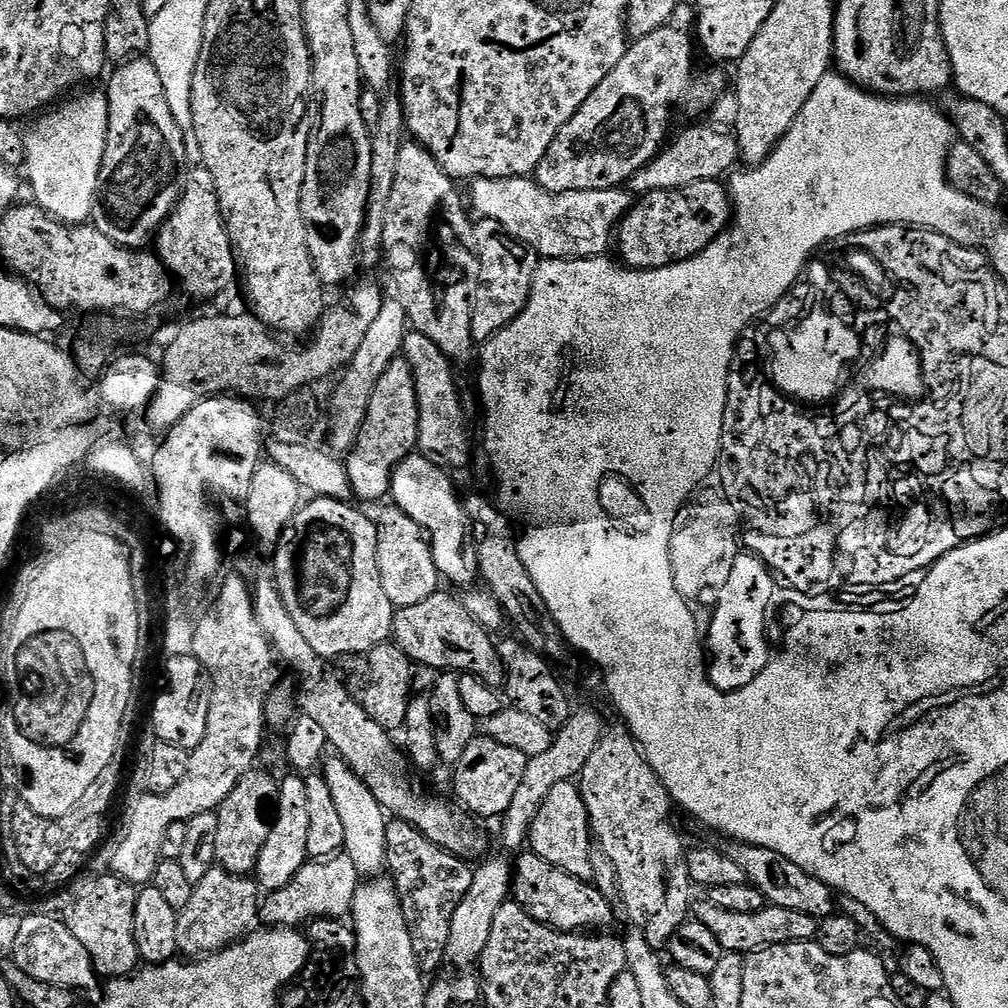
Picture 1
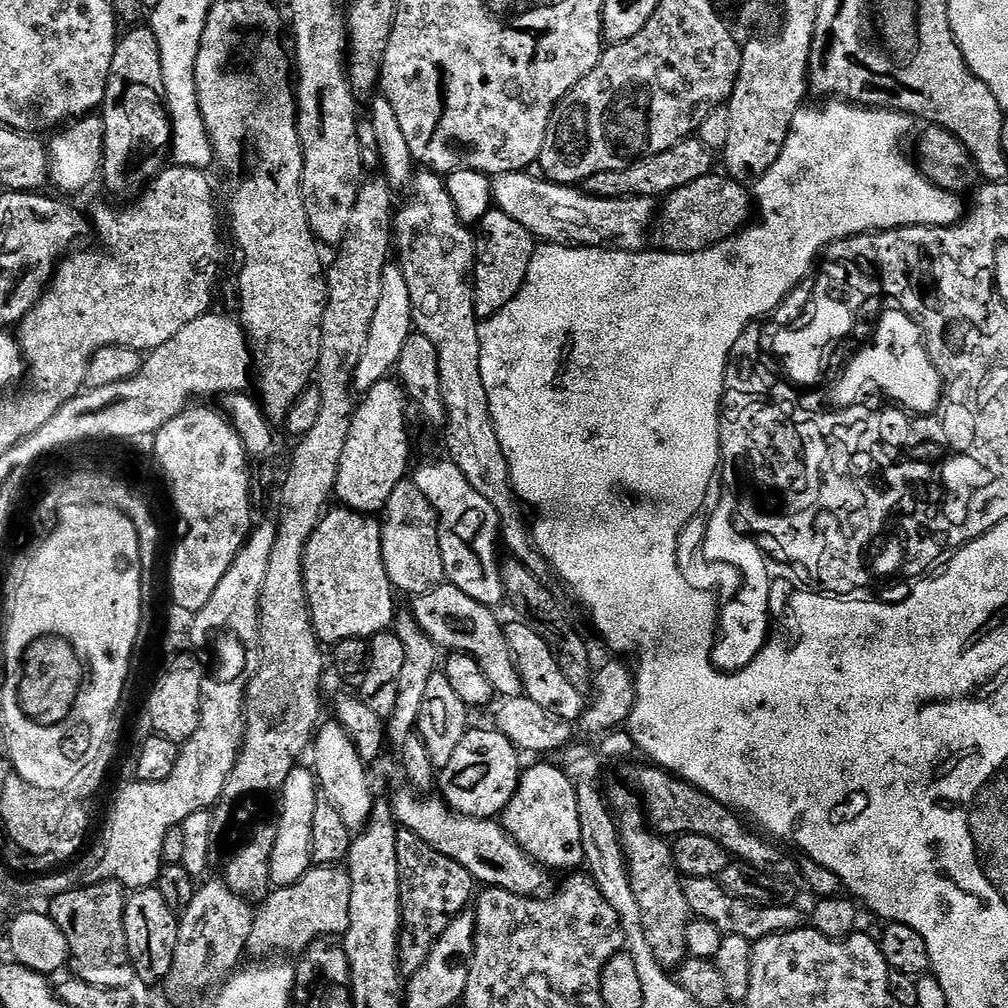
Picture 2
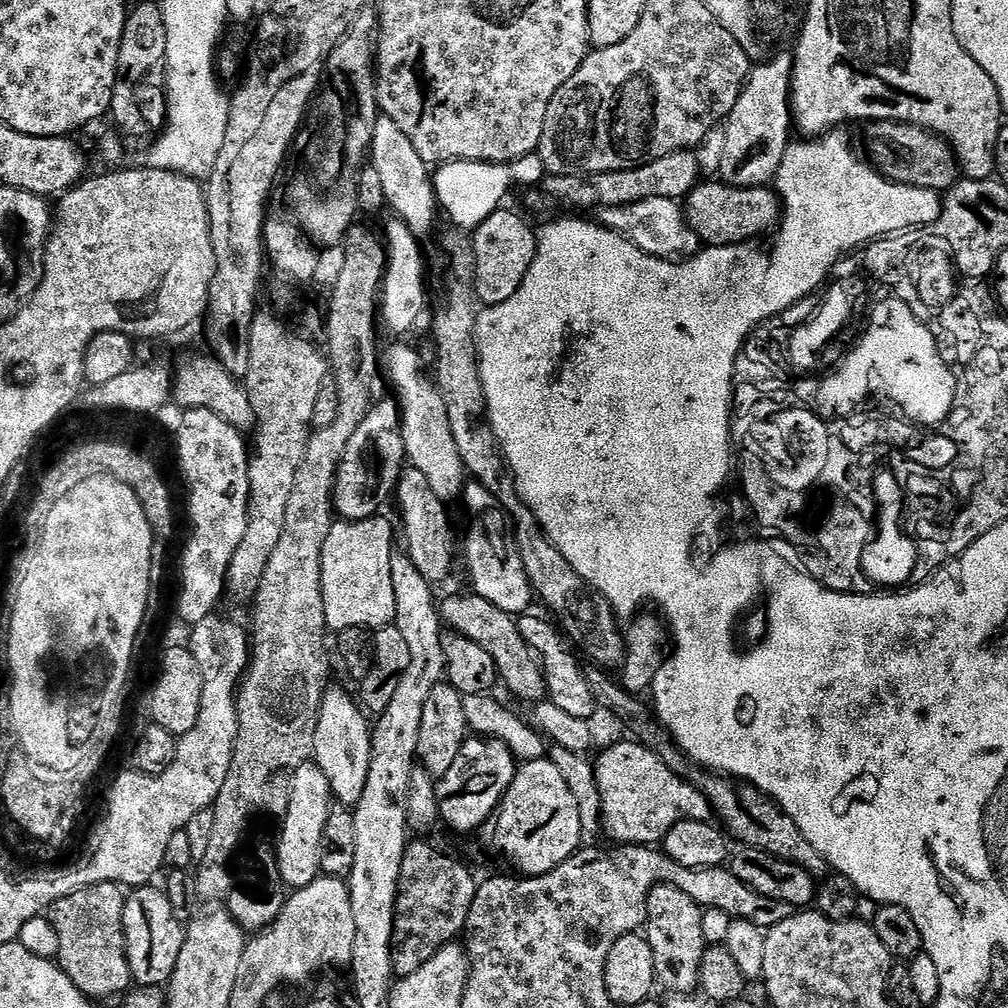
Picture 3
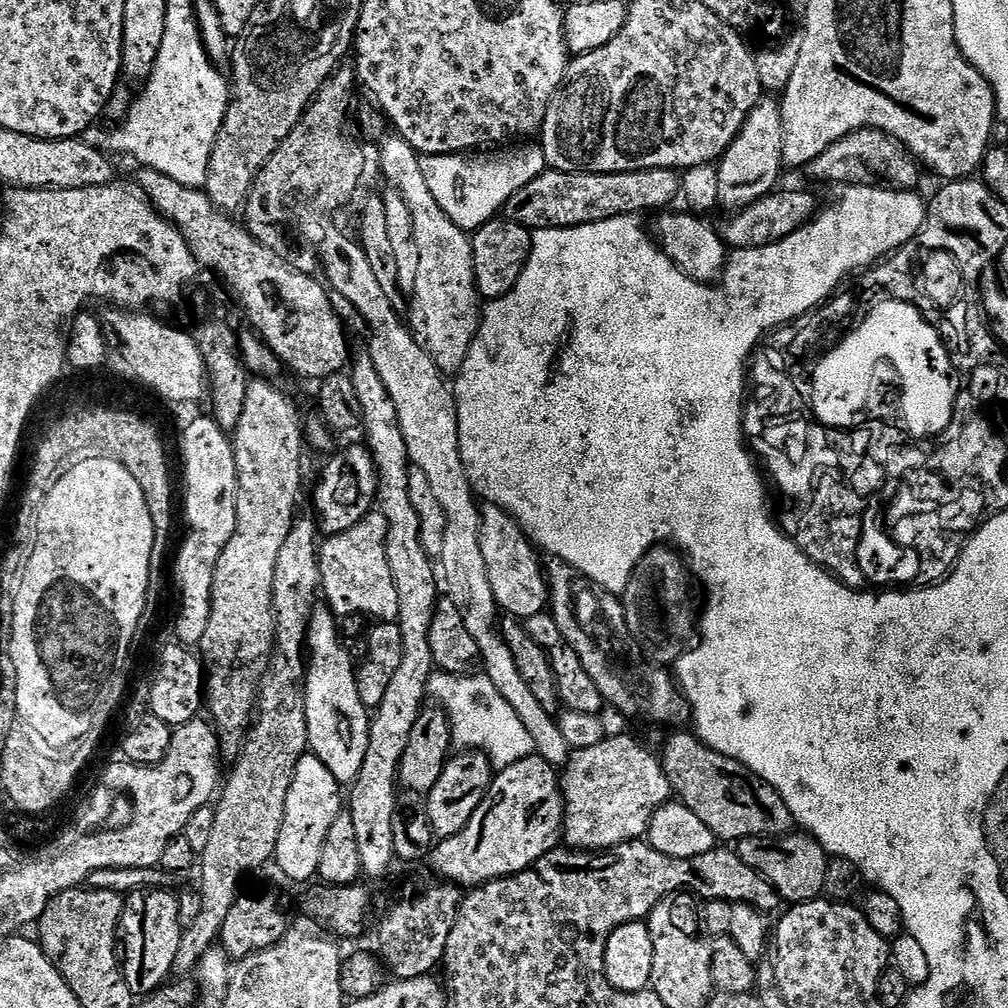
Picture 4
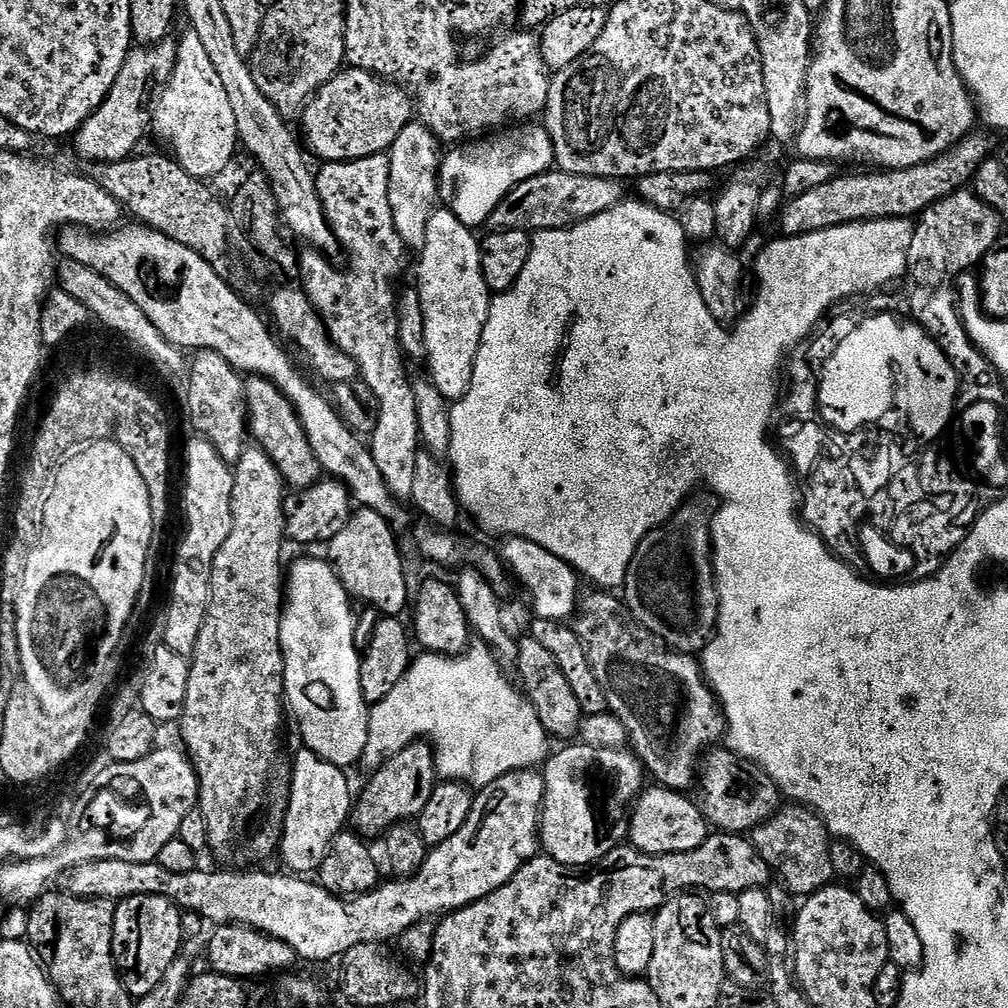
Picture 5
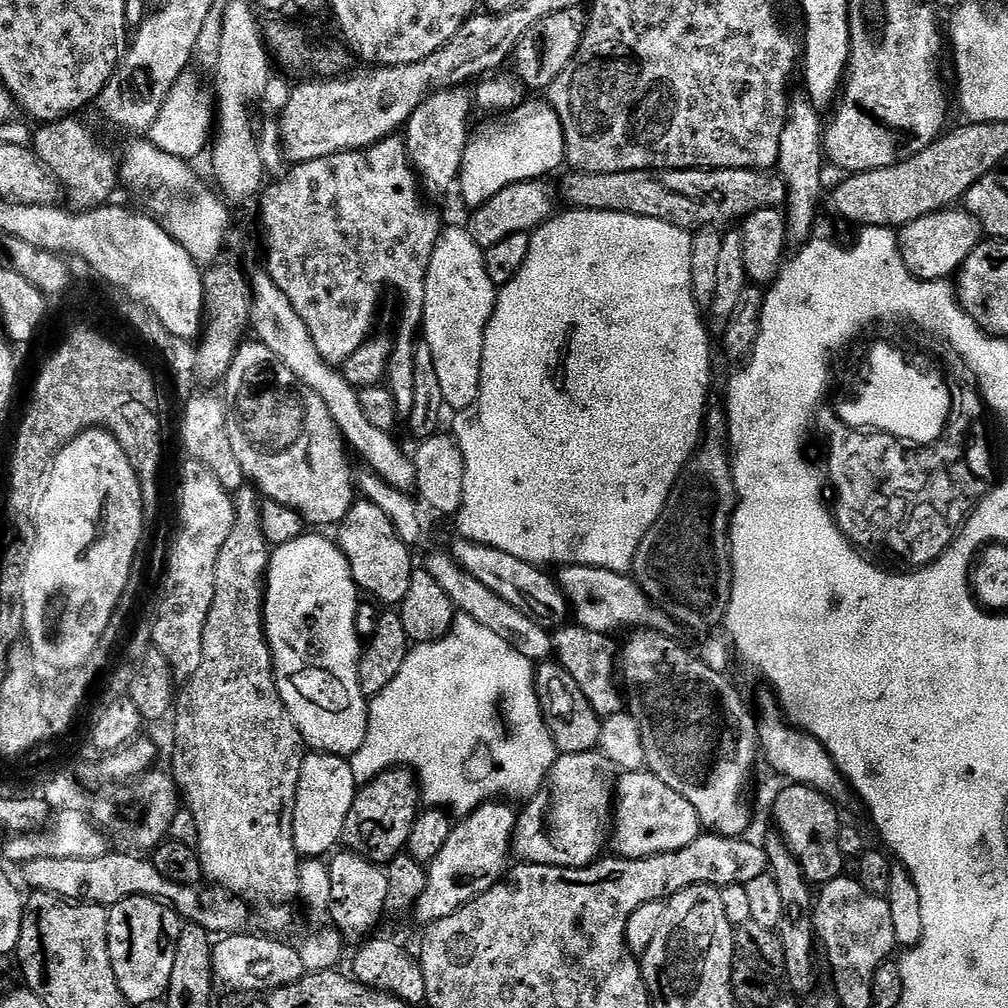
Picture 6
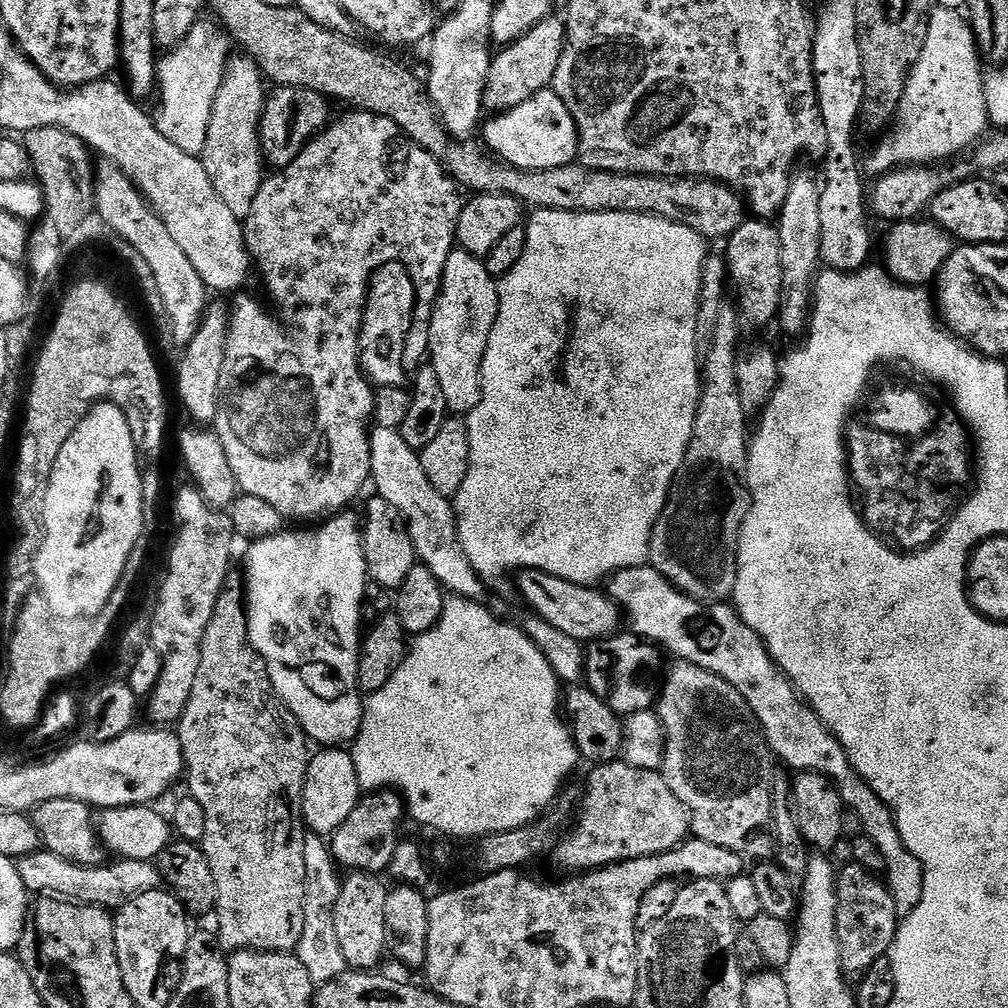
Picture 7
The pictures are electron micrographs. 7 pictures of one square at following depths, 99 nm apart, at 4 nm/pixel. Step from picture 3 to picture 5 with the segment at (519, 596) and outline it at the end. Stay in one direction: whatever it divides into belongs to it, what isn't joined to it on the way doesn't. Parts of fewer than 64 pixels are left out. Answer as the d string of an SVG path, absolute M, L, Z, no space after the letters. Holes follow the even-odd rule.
M525 536L507 537L503 544L504 549L499 549L498 555L504 561L511 579L515 583L517 580L528 591L532 608L536 611L535 619L571 621L577 615L578 605L582 600L582 577L575 567L558 558L558 554L550 554L549 548L538 546L538 542L530 542Z

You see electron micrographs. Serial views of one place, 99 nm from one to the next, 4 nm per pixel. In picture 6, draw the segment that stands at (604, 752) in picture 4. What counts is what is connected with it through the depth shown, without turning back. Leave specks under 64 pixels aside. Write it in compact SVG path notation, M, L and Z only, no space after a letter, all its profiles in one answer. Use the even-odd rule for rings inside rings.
M599 750L557 755L546 786L531 797L532 805L519 813L515 859L559 868L587 868L595 864L610 840L617 779L618 769Z

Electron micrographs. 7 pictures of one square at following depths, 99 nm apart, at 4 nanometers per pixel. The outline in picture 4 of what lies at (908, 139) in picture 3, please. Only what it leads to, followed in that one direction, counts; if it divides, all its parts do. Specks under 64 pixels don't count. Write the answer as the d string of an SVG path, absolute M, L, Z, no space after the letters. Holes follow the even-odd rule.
M859 128L846 138L838 138L818 158L807 165L809 172L816 180L829 180L835 186L866 186L867 188L891 188L894 192L911 192L920 180L921 165L911 152L903 147L892 137L877 128Z

